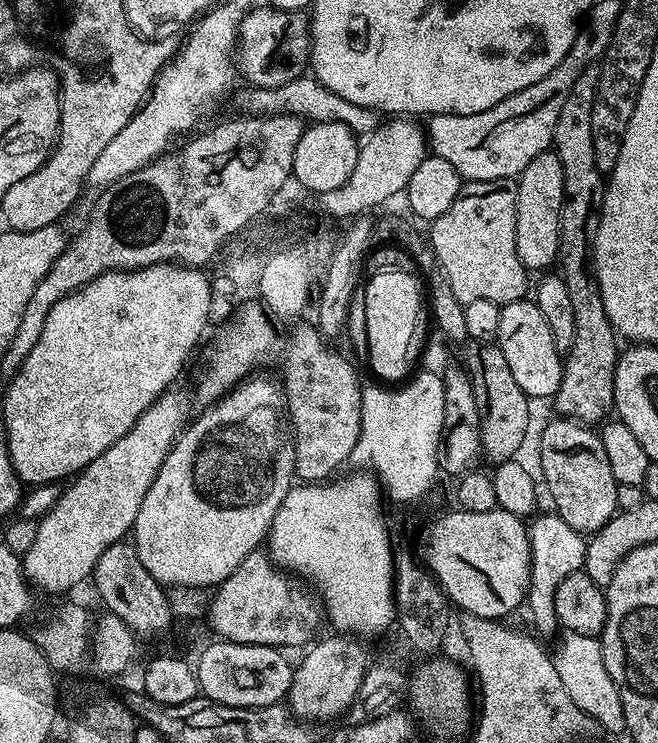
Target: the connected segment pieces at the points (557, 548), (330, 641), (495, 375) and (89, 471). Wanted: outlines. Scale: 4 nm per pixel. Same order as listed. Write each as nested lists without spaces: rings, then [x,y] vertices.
[[[555,514],[539,516],[537,515],[531,521],[533,524],[529,523],[526,528],[530,552],[526,609],[528,608],[529,614],[532,615],[533,626],[542,635],[555,637],[558,632],[558,625],[554,614],[554,590],[558,588],[558,582],[562,582],[562,578],[583,569],[586,540],[581,533],[566,526],[566,522],[562,522],[560,516]]]
[[[348,634],[331,635],[325,640],[317,639],[307,649],[309,652],[301,658],[300,665],[295,665],[292,673],[292,685],[286,703],[291,708],[292,715],[302,720],[325,722],[324,720],[332,720],[335,716],[343,717],[360,693],[364,674],[368,670],[370,656],[364,653],[364,648],[360,645],[363,643],[359,639]]]
[[[469,343],[467,347],[468,353],[464,356],[468,363],[466,375],[472,379],[476,409],[480,415],[480,447],[483,455],[489,456],[492,462],[511,460],[528,436],[530,398],[518,386],[518,382],[514,382],[514,374],[510,374],[510,365],[506,363],[499,344]]]
[[[177,390],[162,393],[149,408],[138,418],[138,422],[114,446],[110,446],[94,462],[90,462],[75,477],[74,483],[57,500],[51,509],[36,524],[34,546],[22,558],[25,577],[33,589],[41,588],[44,592],[68,592],[76,588],[84,579],[91,577],[96,571],[98,558],[111,544],[119,544],[131,533],[133,524],[138,518],[138,510],[142,510],[142,498],[150,490],[162,462],[168,456],[172,445],[176,443],[181,432],[189,421],[188,404],[184,396]]]

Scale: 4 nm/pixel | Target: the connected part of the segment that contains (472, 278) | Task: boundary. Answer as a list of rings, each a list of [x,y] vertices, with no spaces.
[[[474,180],[465,183],[460,189],[460,196],[454,198],[454,206],[450,206],[450,210],[446,210],[446,214],[442,214],[438,219],[431,221],[432,240],[430,236],[430,252],[436,255],[436,264],[439,275],[446,278],[446,282],[450,286],[450,290],[454,294],[454,298],[462,305],[476,301],[477,298],[486,298],[486,302],[494,302],[501,306],[514,302],[515,300],[525,299],[527,290],[530,288],[530,280],[528,284],[529,273],[526,271],[524,264],[518,258],[518,250],[516,249],[516,184],[512,180]]]

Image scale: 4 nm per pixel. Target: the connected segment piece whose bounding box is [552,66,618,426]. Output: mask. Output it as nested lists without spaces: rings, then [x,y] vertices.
[[[593,66],[582,70],[582,78],[574,82],[570,98],[566,98],[566,103],[562,105],[562,114],[558,114],[558,122],[552,135],[552,148],[562,162],[564,179],[558,272],[566,282],[566,290],[570,290],[570,306],[574,310],[574,342],[563,357],[564,373],[554,403],[561,417],[578,420],[589,426],[599,425],[613,411],[614,370],[618,359],[618,347],[616,348],[618,334],[612,329],[612,323],[606,314],[606,306],[602,306],[602,294],[598,290],[595,275],[590,267],[592,234],[598,219],[600,203],[604,201],[606,183],[605,177],[596,169],[594,138],[590,130],[590,114],[594,110],[599,77],[599,67]]]

